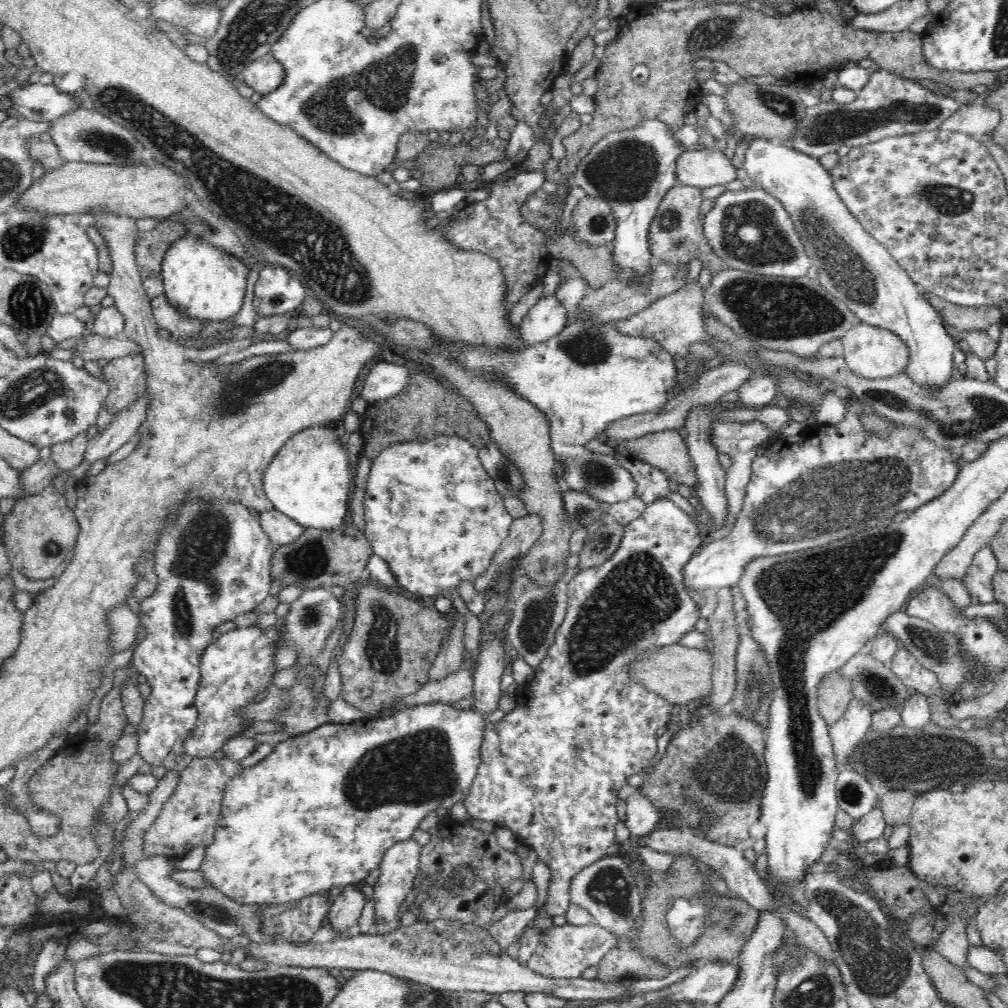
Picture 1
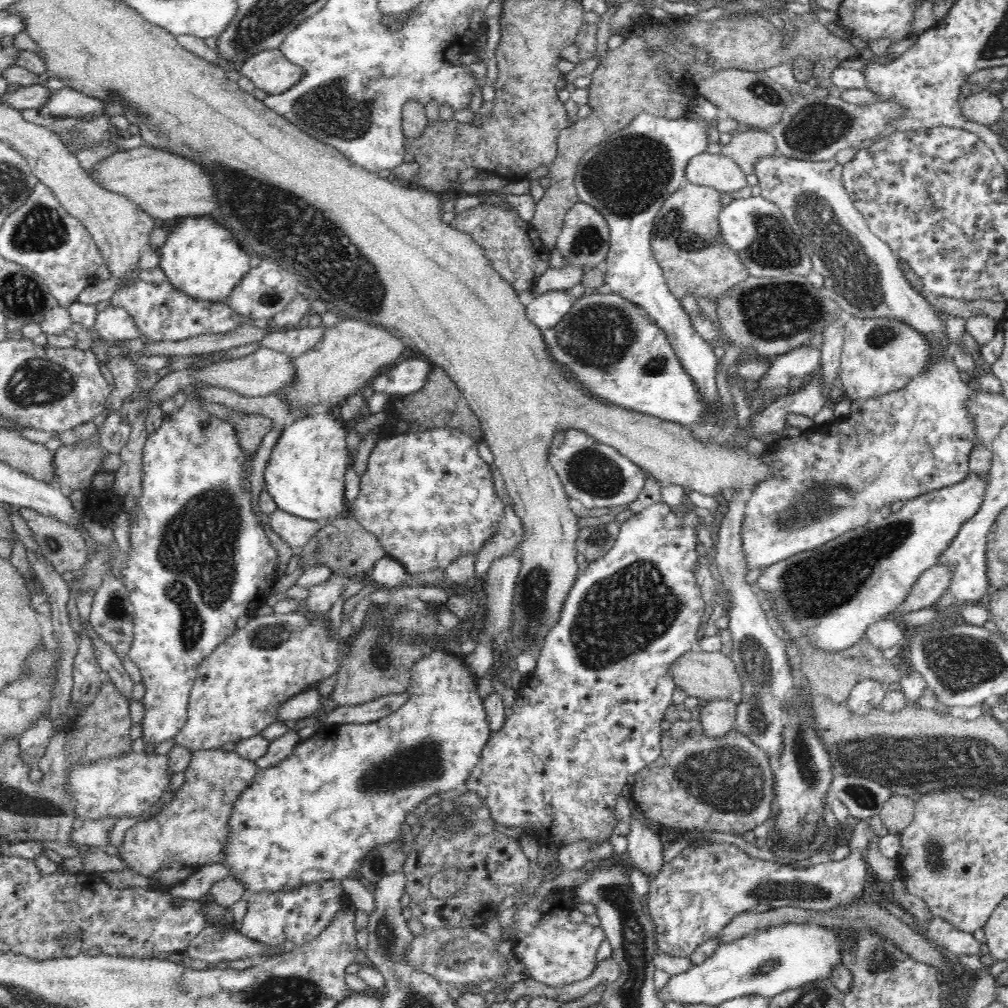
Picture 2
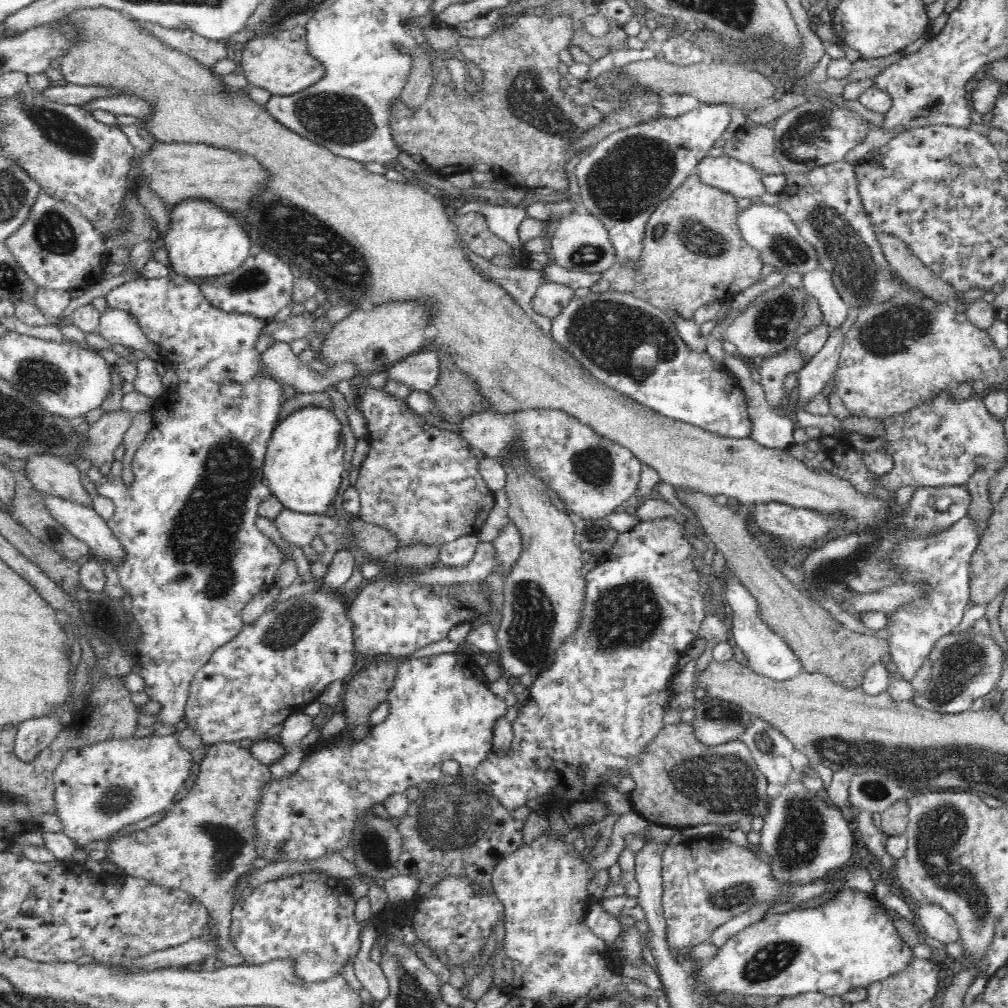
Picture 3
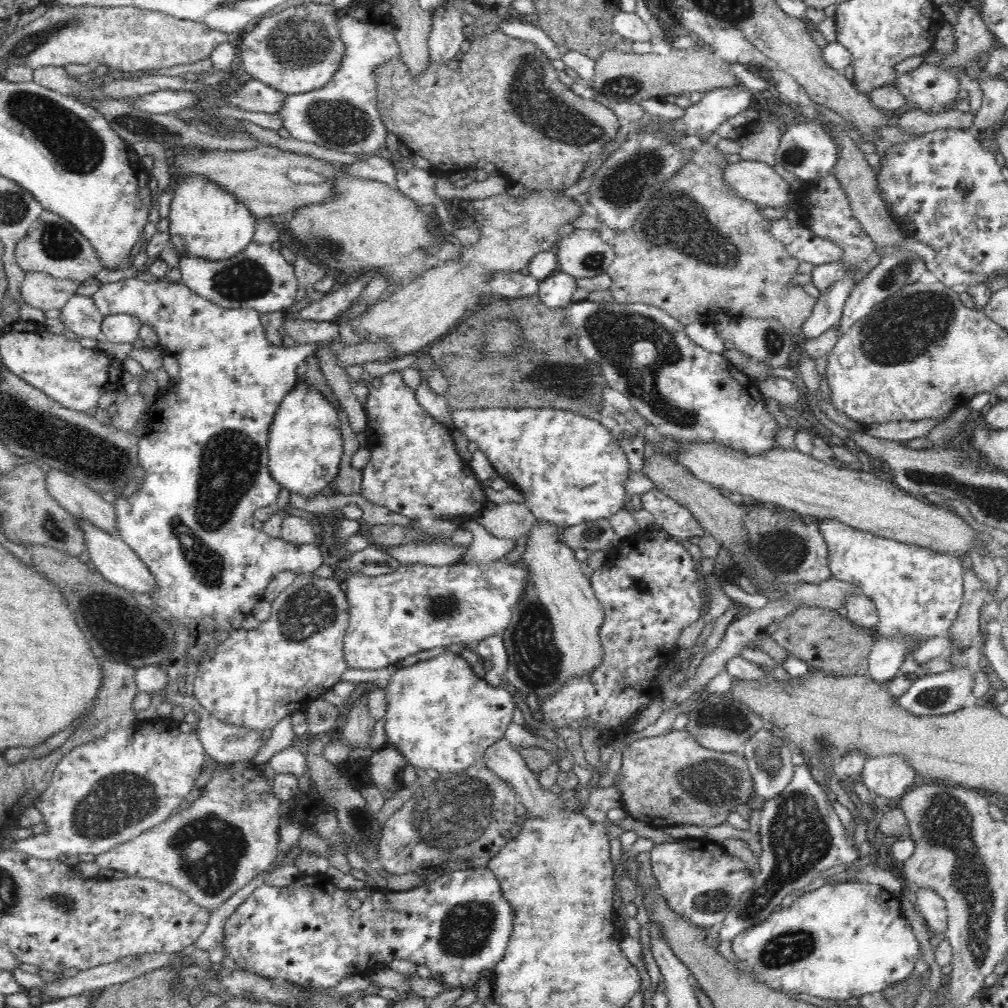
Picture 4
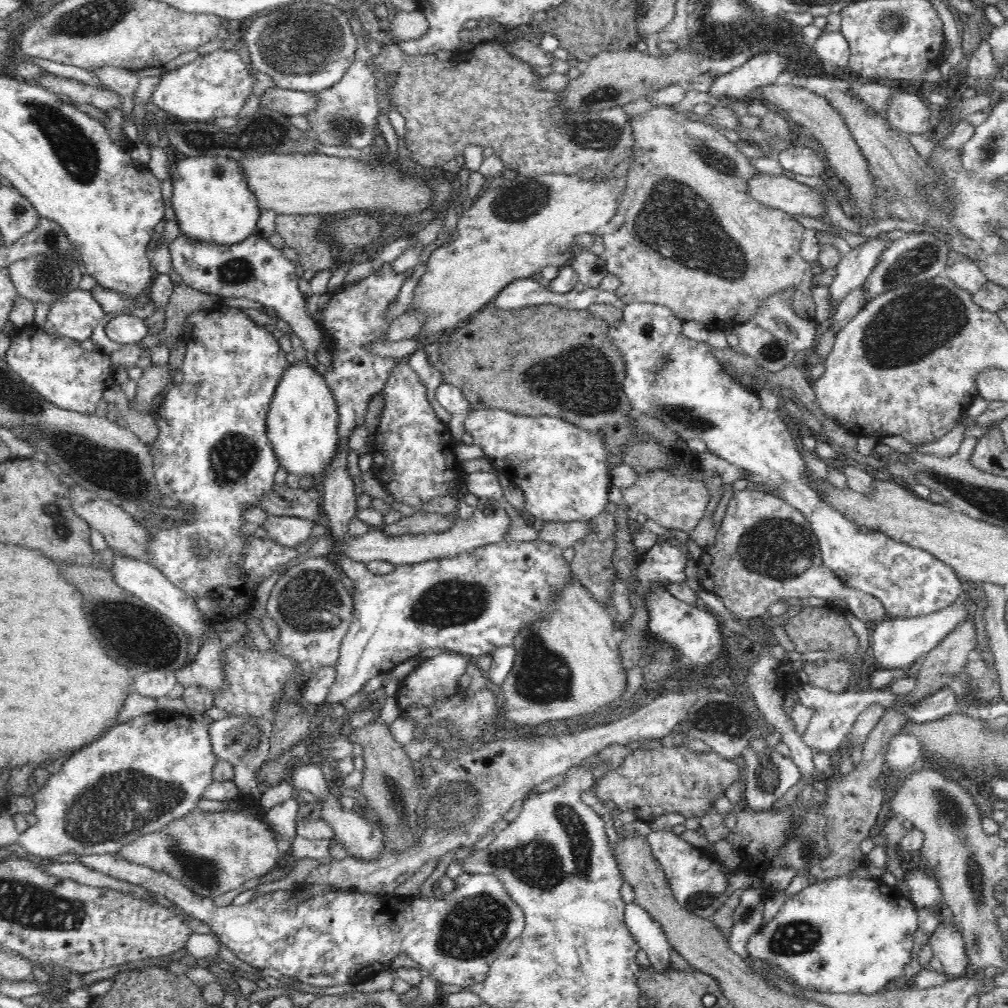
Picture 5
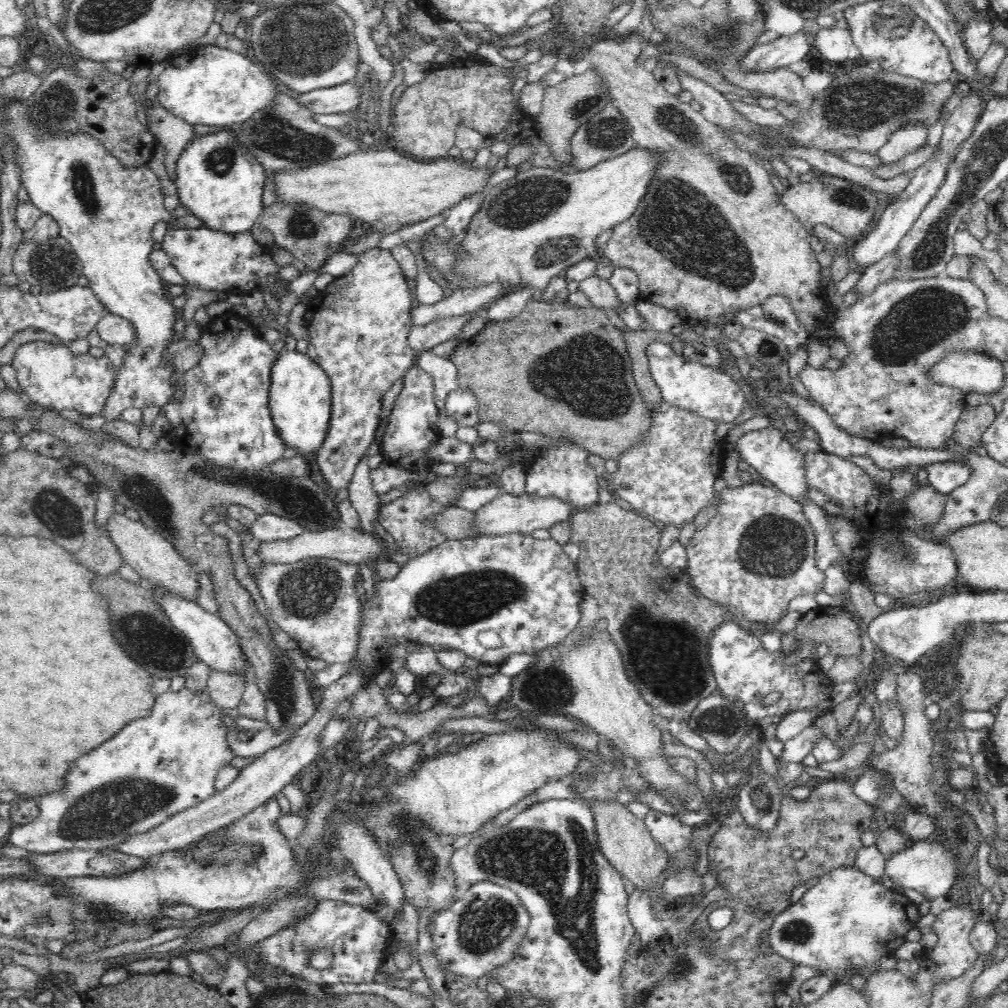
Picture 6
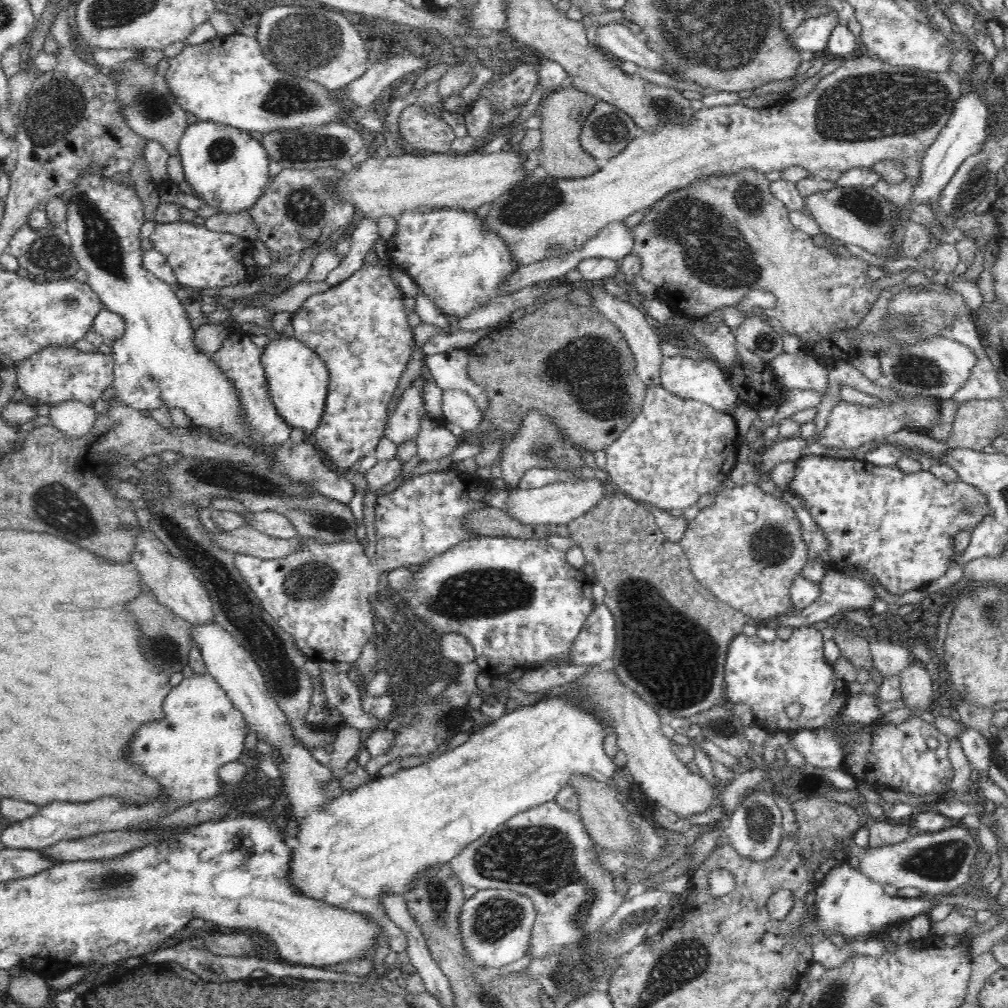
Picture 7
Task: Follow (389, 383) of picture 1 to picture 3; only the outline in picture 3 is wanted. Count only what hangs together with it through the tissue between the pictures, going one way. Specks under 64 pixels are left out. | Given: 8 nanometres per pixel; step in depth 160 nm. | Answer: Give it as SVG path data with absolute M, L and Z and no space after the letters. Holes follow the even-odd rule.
M419 351L385 371L388 373L388 380L408 386L412 392L428 393L438 383L440 377L439 358L440 354L437 351Z

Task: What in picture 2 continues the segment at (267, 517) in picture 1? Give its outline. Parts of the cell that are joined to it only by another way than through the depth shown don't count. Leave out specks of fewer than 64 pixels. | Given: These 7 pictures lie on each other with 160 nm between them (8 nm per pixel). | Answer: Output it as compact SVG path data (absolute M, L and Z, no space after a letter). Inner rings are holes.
M275 510L268 516L268 524L271 529L278 533L282 540L289 544L290 547L304 546L320 528L322 524L326 524L326 519L322 520L308 520L300 518L293 514L288 514L283 510Z

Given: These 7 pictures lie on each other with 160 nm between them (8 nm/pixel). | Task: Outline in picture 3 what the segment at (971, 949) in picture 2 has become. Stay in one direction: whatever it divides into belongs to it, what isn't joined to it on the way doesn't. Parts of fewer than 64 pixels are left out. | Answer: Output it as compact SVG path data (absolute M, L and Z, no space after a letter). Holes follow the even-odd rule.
M920 905L915 920L924 934L940 943L960 942L962 935L955 918L938 905Z

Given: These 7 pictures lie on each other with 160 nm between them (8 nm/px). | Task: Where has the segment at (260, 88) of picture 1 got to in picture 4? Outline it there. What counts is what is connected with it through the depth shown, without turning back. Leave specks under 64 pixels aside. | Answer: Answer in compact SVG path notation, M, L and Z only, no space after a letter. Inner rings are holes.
M308 4L286 8L284 12L262 19L242 35L237 48L237 62L252 79L274 90L302 94L322 88L340 68L344 43L338 35L336 8L329 4Z

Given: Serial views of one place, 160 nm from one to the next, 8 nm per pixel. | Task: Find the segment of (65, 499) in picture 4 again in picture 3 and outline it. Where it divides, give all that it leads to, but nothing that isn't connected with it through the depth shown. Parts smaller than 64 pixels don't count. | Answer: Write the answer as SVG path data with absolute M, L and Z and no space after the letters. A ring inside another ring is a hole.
M50 454L29 455L25 461L26 479L52 496L59 496L84 506L92 505L92 498L80 481L79 468L62 457Z

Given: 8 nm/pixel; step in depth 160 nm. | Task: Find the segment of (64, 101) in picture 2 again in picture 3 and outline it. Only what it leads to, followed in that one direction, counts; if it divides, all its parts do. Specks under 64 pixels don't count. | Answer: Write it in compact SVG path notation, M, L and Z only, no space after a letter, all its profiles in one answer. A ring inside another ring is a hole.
M128 95L116 96L100 96L100 98L92 98L84 104L76 104L76 107L82 107L86 110L87 114L92 114L95 110L104 110L112 113L113 115L130 115L140 119L150 117L153 112L148 105L148 101Z

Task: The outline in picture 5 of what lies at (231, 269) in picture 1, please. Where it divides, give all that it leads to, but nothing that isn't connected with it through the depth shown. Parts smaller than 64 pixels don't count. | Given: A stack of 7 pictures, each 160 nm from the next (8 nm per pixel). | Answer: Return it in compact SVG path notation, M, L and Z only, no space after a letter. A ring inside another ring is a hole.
M197 156L181 160L173 169L170 172L173 182L170 202L180 234L190 241L228 246L256 233L261 212L238 161L222 156Z

